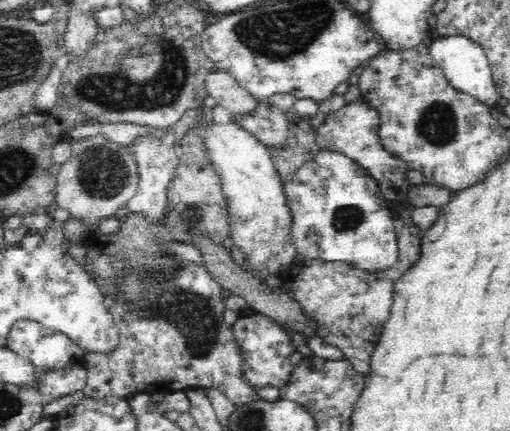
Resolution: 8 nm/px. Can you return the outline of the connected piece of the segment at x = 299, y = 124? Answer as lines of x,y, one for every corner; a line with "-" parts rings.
290,111
286,113
289,126
284,140
275,147
269,148
276,172
282,184
290,182
294,173
321,150
313,144
317,129
304,118

